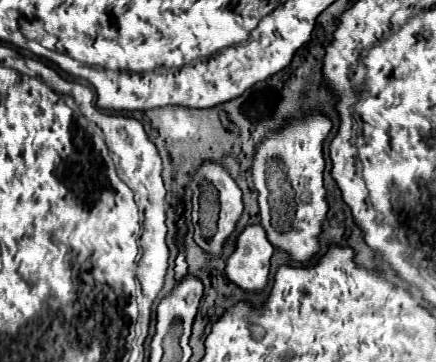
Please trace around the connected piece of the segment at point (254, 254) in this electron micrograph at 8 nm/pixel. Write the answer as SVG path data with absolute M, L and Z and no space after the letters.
M249 225L245 227L245 231L239 235L237 239L237 249L235 253L227 259L227 267L225 267L225 273L227 273L227 279L237 285L239 289L243 289L245 293L261 293L267 283L269 283L269 259L273 255L273 245L267 241L265 237L265 231L261 225Z

